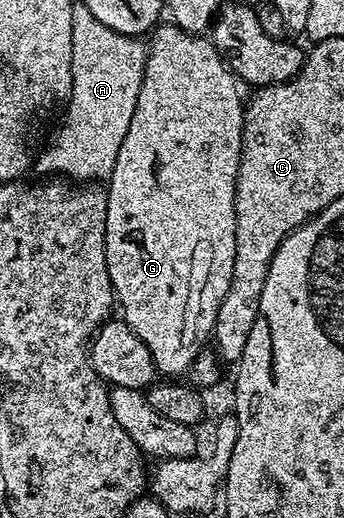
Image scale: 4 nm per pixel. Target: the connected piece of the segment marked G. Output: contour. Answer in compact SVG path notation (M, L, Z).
M161 22L156 25L150 36L150 47L148 49L148 57L146 58L146 70L142 78L142 90L138 90L138 106L134 106L134 118L130 118L130 130L126 130L126 138L122 138L122 146L118 149L118 158L114 162L114 170L106 181L106 191L108 193L108 201L106 202L106 238L104 239L104 249L106 250L106 270L110 274L110 282L115 299L118 301L118 308L122 313L122 319L132 328L134 334L142 342L146 344L146 349L152 355L152 361L156 364L157 373L166 375L168 378L180 378L180 376L191 369L192 364L205 351L207 342L213 335L216 327L216 319L218 318L218 306L222 306L222 298L226 298L226 290L230 290L230 278L234 274L234 246L236 245L236 211L234 210L234 202L236 201L236 179L238 178L238 166L240 165L240 155L242 154L242 134L244 133L244 109L245 101L240 100L240 88L237 77L234 75L231 67L226 63L225 57L219 48L212 43L211 39L205 38L200 34L193 34L182 30L176 24L171 22Z

